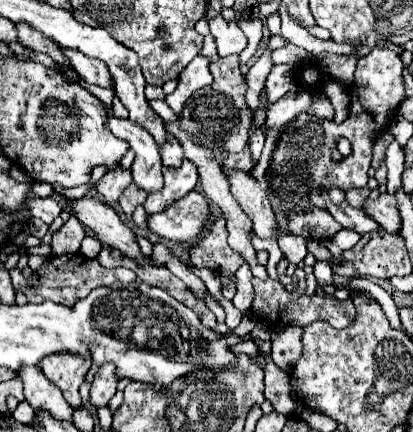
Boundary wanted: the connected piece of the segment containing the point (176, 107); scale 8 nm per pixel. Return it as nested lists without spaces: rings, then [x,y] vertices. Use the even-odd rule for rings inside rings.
[[[195,56],[187,68],[183,68],[183,72],[179,74],[179,84],[175,88],[173,94],[169,94],[165,98],[165,102],[169,104],[169,108],[181,116],[181,110],[185,106],[185,102],[191,98],[191,94],[197,90],[197,88],[205,88],[207,84],[211,84],[213,76],[209,72],[209,62],[211,58],[205,58],[205,56]]]

